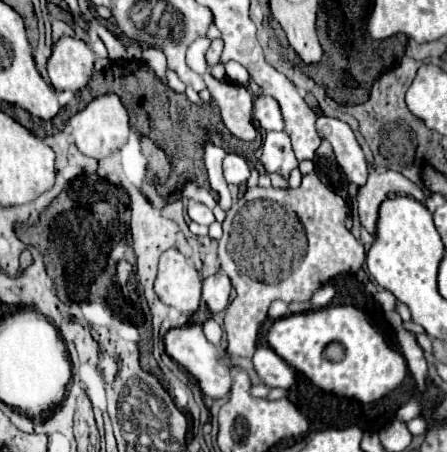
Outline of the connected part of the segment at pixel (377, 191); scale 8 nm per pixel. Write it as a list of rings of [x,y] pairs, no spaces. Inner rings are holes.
[[[369,163],[369,177],[367,177],[367,183],[359,187],[357,203],[359,203],[361,223],[371,235],[375,233],[375,215],[377,215],[379,203],[389,193],[407,193],[419,201],[425,197],[421,185],[411,183],[397,171],[377,171],[377,165]]]

